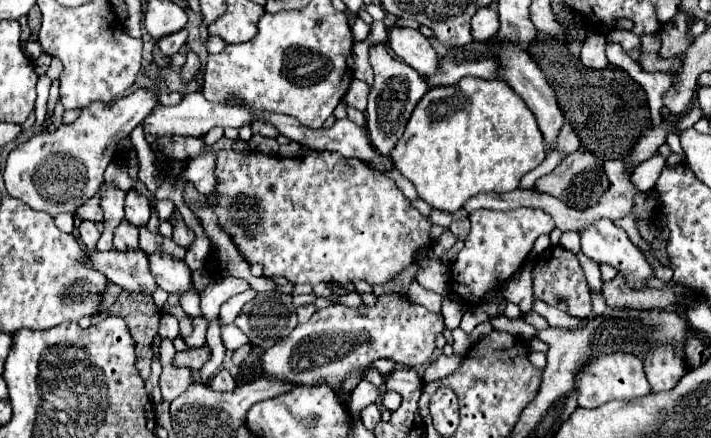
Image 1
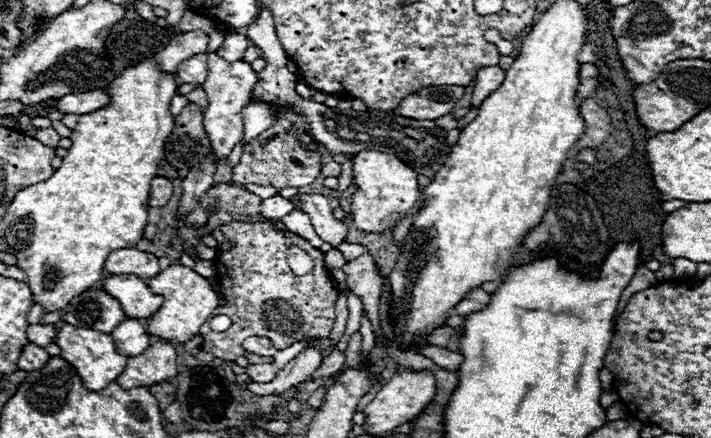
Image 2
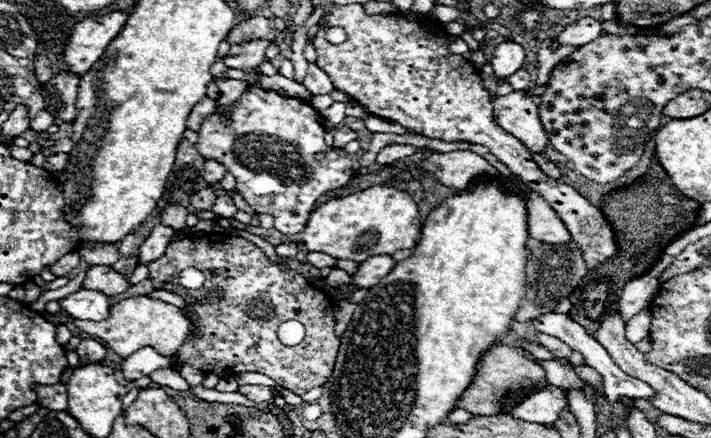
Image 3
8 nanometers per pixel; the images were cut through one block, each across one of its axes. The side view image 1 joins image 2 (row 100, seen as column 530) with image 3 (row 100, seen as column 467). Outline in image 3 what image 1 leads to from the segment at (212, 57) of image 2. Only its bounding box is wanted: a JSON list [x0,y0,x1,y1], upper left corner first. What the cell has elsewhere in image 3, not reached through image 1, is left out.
[196,86,354,234]

